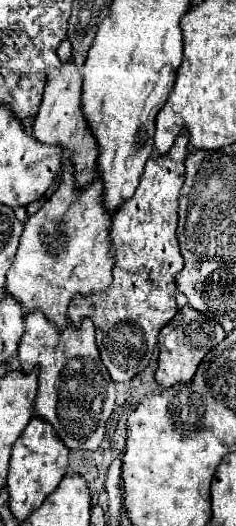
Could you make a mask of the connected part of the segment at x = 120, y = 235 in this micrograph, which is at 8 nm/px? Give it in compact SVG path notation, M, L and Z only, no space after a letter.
M183 130L177 136L169 154L149 158L149 162L145 164L145 172L141 176L141 182L139 182L135 196L131 200L123 202L121 208L117 210L117 214L113 214L113 222L111 222L111 230L109 230L111 250L115 254L111 286L105 292L93 294L89 298L75 296L69 304L67 316L69 316L69 322L75 328L81 326L83 318L93 320L101 360L107 366L109 376L115 382L129 382L133 376L141 374L147 368L147 364L153 356L155 344L157 344L159 330L177 314L175 274L183 268L183 256L179 252L175 230L177 230L177 198L179 198L179 190L181 190L183 178L185 178L183 160L187 156L187 146L189 146L189 134Z

